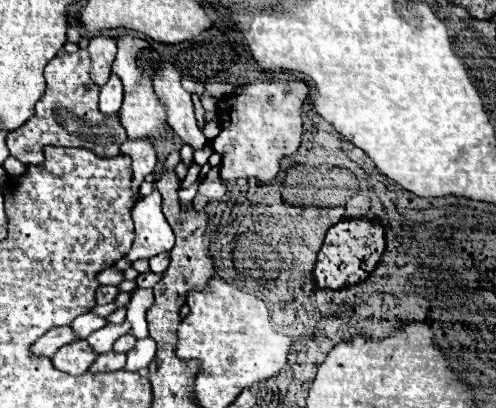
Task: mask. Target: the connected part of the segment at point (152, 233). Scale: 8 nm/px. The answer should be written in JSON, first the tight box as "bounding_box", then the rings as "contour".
{"bounding_box":[124,190,174,262],"contour":[[[158,190],[136,200],[132,208],[132,220],[136,236],[124,260],[134,262],[138,258],[152,258],[168,252],[174,246],[174,234],[162,214],[162,198]]]}

